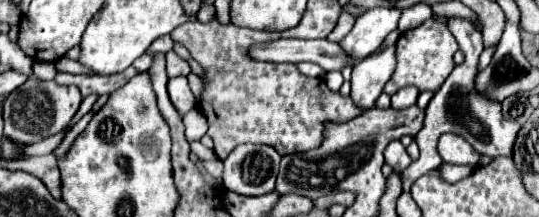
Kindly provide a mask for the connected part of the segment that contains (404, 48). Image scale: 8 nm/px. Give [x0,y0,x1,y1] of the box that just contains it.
[384,17,458,92]

